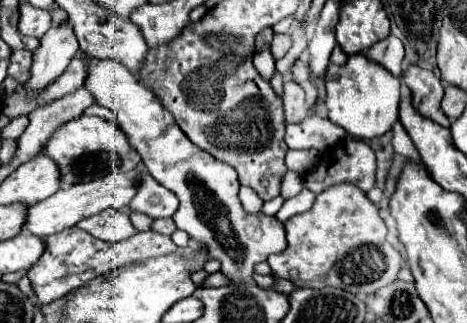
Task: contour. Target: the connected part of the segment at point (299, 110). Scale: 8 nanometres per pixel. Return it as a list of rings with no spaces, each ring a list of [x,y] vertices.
[[[287,79],[283,83],[283,107],[285,107],[285,119],[287,123],[299,123],[307,117],[305,113],[305,91],[299,83]]]

